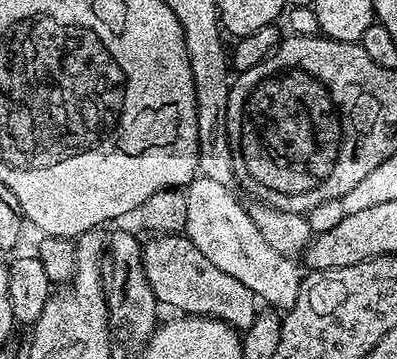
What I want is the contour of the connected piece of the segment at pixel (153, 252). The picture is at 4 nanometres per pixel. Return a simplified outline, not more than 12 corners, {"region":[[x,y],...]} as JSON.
{"region":[[184,234],[153,236],[141,267],[160,305],[239,332],[257,298]]}

